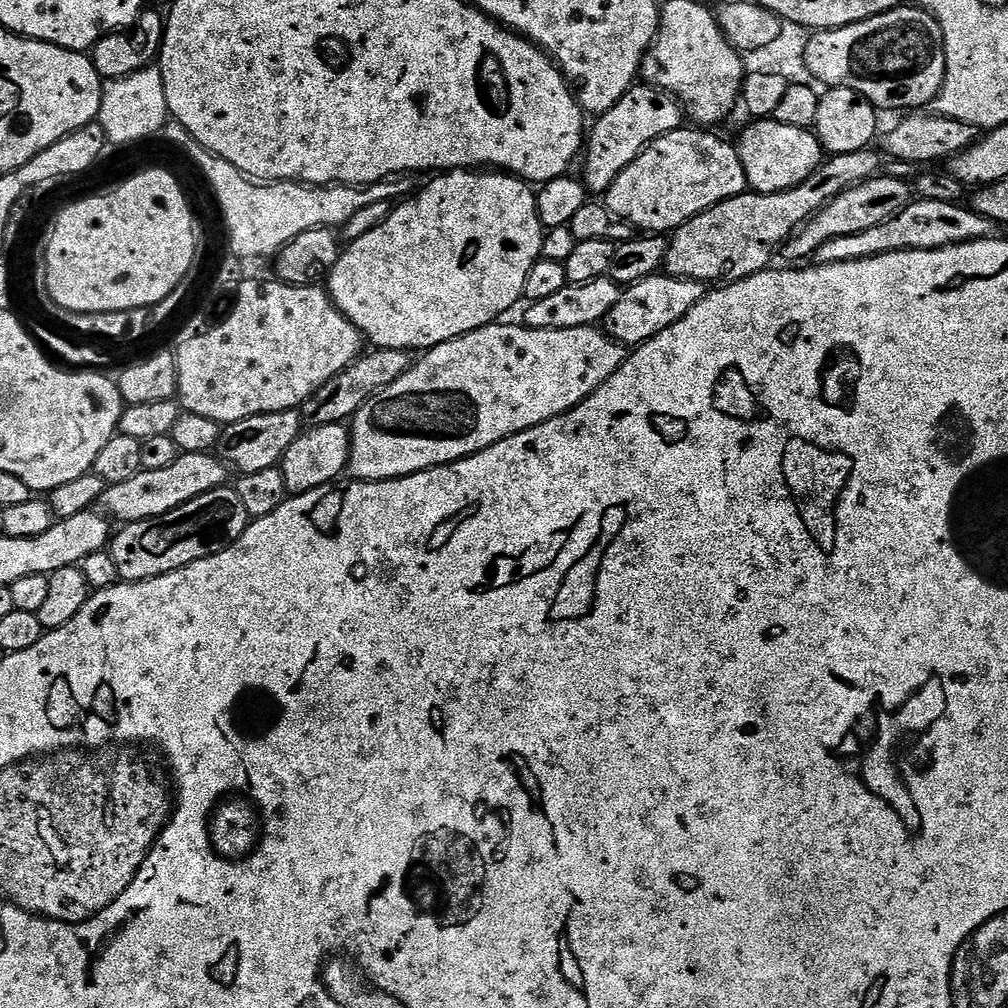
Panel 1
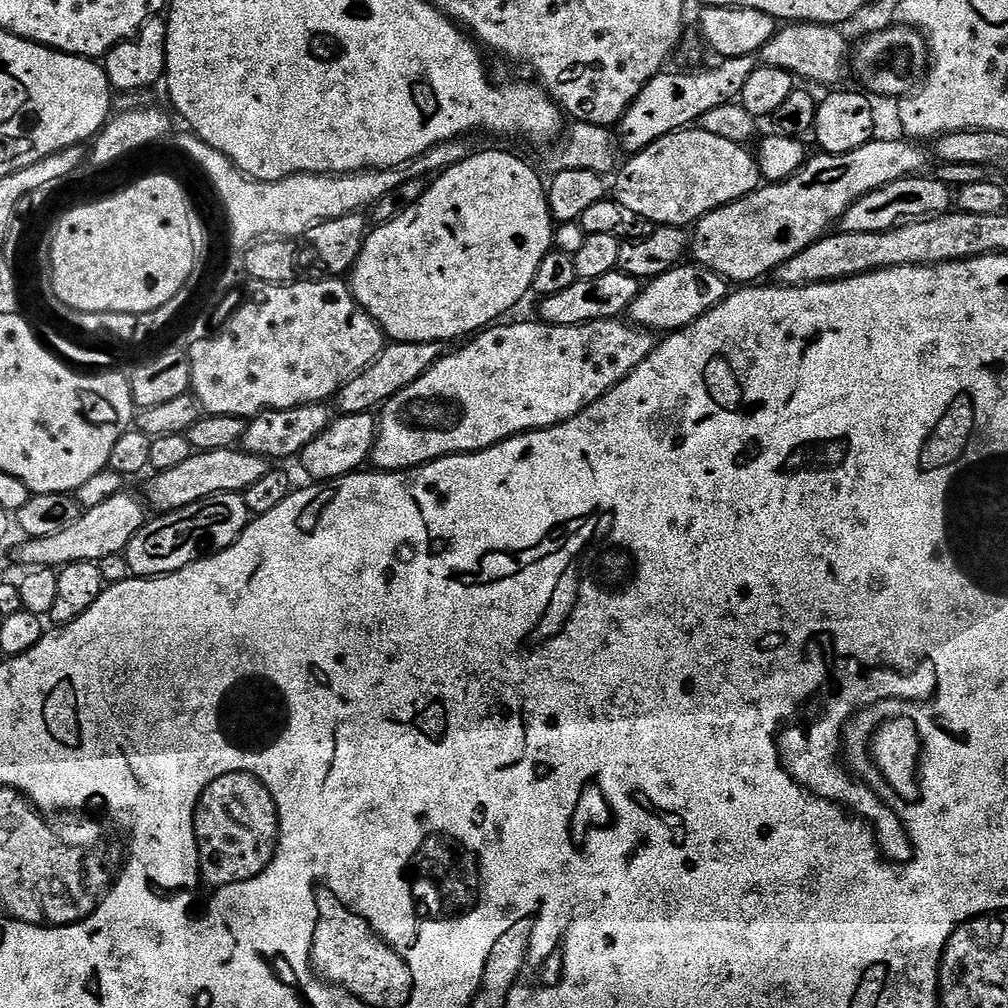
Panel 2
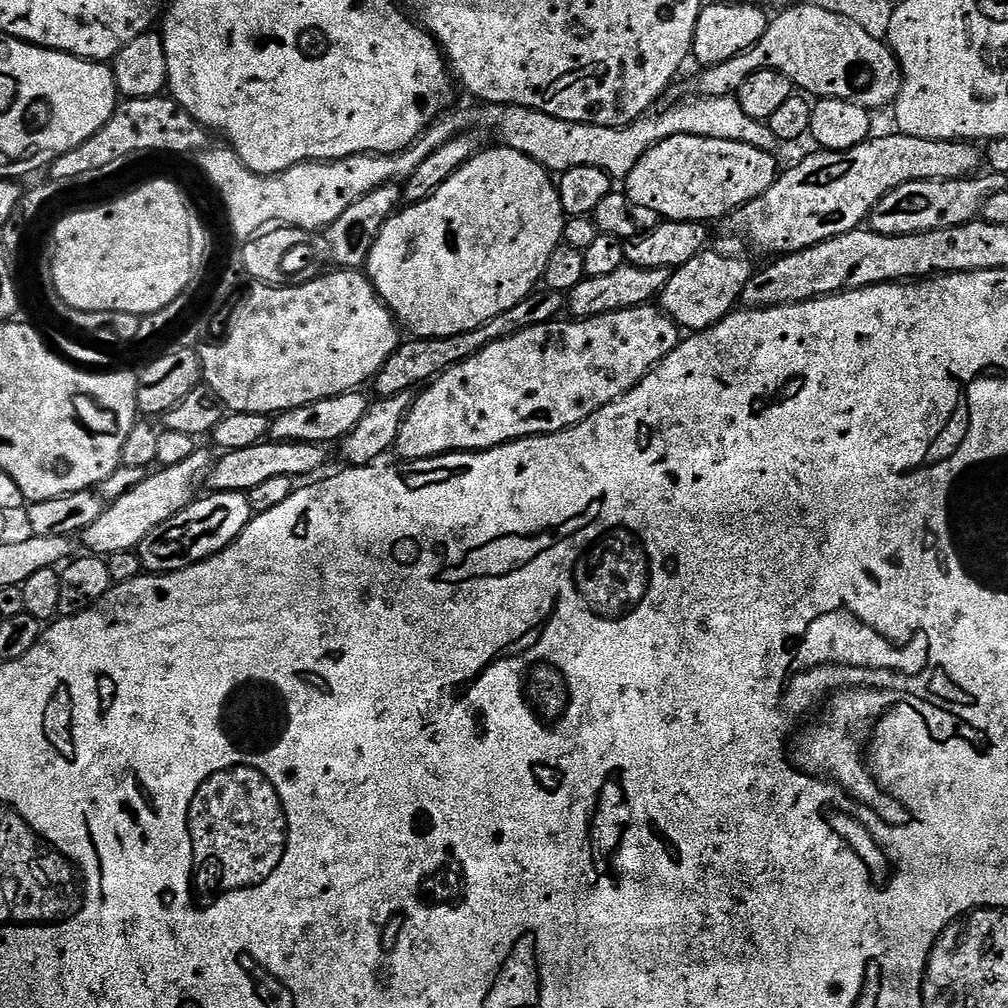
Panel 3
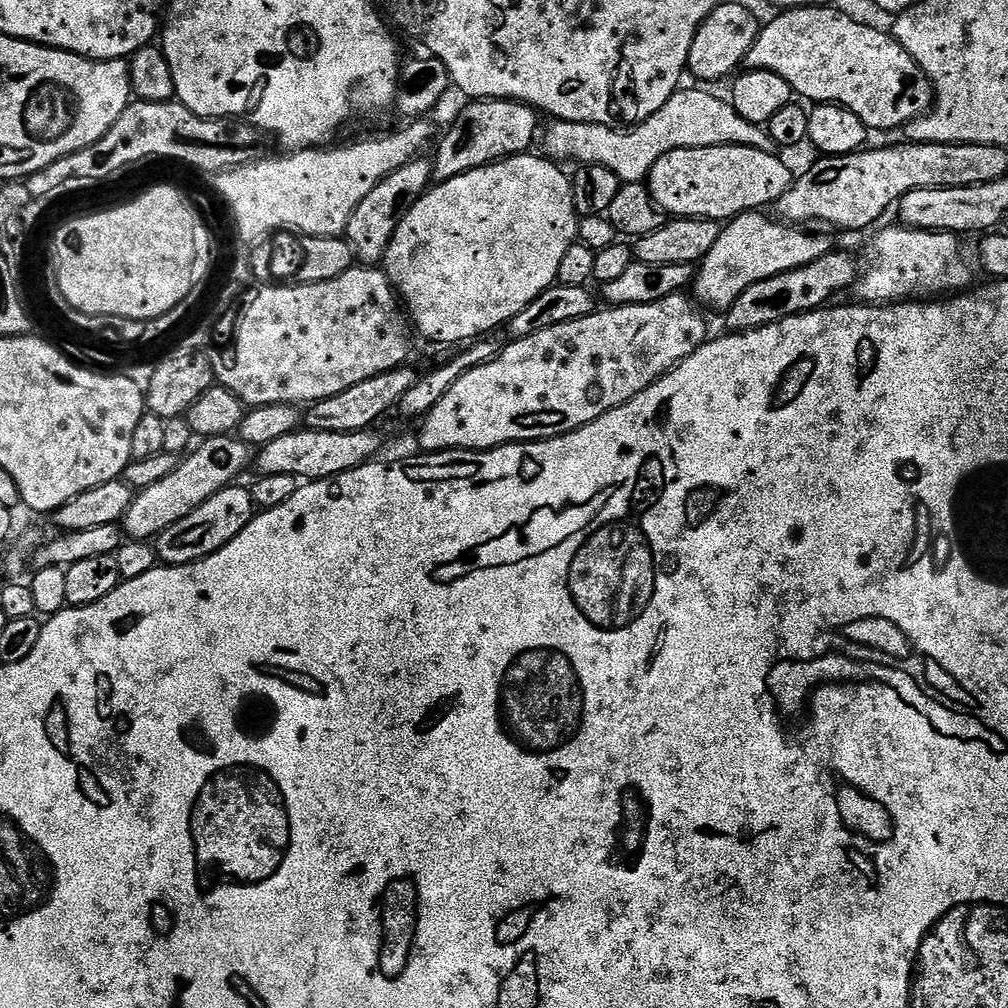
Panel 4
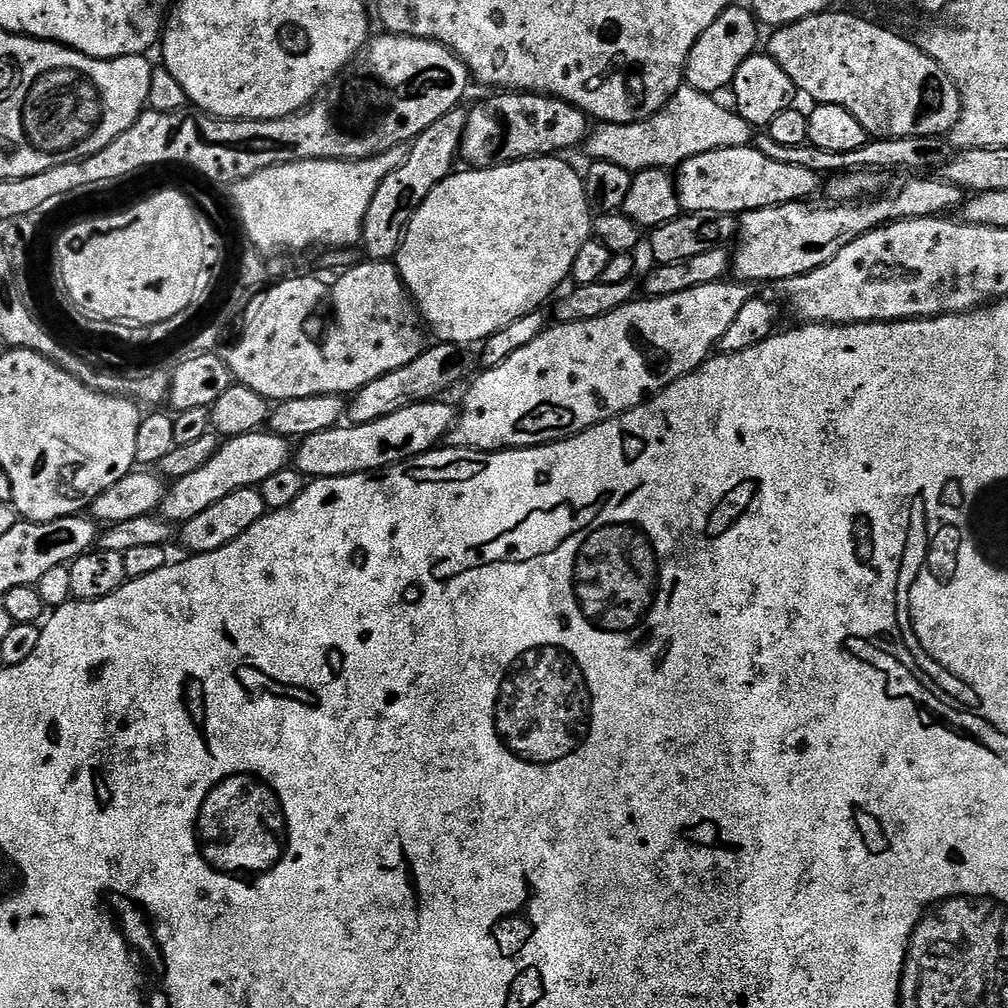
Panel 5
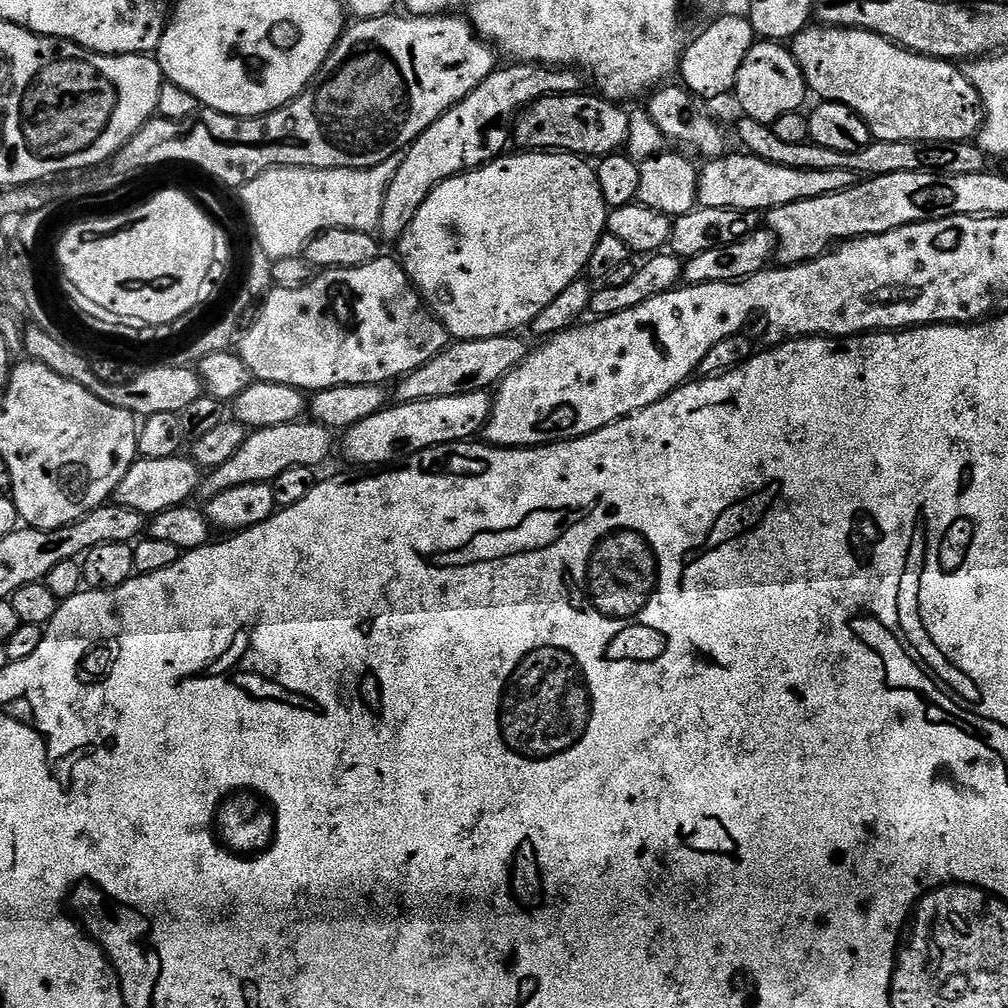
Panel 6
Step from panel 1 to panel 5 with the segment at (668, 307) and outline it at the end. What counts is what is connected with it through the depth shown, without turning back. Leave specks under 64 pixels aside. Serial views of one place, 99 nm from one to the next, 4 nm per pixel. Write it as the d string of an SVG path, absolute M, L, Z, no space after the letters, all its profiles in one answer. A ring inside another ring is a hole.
M943 178L908 180L893 196L883 196L868 198L863 202L779 204L743 213L738 220L738 239L734 244L731 275L748 286L804 276L833 260L838 250L850 246L850 242L862 238L875 228L898 220L917 220L923 216L943 217L955 213L952 211L956 207L957 211L966 200L963 188Z

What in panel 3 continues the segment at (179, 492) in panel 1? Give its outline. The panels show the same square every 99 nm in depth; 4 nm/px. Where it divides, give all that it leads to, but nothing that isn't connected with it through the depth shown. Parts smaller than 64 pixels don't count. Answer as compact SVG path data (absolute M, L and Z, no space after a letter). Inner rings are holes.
M268 438L254 446L246 446L246 450L224 452L221 455L221 460L219 457L208 469L206 484L208 480L207 487L214 492L242 492L246 494L250 490L254 490L254 486L267 482L270 478L279 478L282 474L293 478L299 478L299 476L312 478L317 475L315 472L327 462L328 452L329 449L322 444L278 442Z

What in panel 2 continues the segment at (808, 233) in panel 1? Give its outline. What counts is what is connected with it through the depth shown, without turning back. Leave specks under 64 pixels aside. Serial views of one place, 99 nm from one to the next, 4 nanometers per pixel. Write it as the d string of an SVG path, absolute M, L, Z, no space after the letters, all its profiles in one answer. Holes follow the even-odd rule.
M917 174L892 184L882 186L854 202L850 210L841 218L839 227L854 234L874 234L891 228L900 228L911 220L926 220L929 216L939 216L953 207L954 192L940 180L927 180L927 175Z

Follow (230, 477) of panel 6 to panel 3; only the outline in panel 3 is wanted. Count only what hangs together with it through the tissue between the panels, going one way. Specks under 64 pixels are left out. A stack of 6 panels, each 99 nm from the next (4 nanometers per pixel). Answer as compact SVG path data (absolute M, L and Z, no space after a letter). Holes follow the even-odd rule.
M197 450L190 454L190 458L186 458L186 462L178 462L178 466L157 467L151 474L145 475L144 480L134 486L134 490L126 490L122 498L111 501L104 512L98 514L98 519L86 526L82 533L82 540L88 547L85 549L93 556L105 558L110 554L118 554L118 550L139 549L142 538L146 538L150 530L162 526L162 522L170 522L174 514L178 514L197 499L196 483L199 480L201 483L202 477L213 463L214 456L204 450Z

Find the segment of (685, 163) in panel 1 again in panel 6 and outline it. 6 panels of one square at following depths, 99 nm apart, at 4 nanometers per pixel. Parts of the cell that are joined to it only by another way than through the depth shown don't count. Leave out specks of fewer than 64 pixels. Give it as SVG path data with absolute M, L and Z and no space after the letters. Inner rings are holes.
M725 154L707 161L696 178L696 199L702 208L729 208L743 212L767 213L778 206L806 198L822 198L826 194L854 188L856 173L850 170L798 170L766 162L757 156Z

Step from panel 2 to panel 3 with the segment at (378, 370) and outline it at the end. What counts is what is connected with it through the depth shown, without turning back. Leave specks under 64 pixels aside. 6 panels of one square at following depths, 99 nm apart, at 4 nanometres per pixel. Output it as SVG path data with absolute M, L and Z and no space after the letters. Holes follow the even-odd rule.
M541 287L526 298L522 298L518 306L510 306L510 310L498 314L498 318L490 318L490 322L482 326L474 326L474 330L466 330L462 334L454 334L446 338L405 339L394 350L394 354L390 354L386 366L382 366L382 370L376 375L374 387L377 393L375 395L383 398L419 389L435 380L437 376L441 376L446 369L453 368L458 362L466 362L466 358L474 358L478 350L486 350L486 346L502 338L510 338L527 328L553 323L559 317L556 315L560 311L563 313L565 308L565 293Z

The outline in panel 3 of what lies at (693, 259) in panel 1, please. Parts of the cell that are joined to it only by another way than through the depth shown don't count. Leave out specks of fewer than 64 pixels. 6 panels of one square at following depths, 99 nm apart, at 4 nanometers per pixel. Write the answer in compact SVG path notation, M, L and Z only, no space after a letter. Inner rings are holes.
M873 135L845 152L816 150L789 172L781 171L766 194L736 209L730 221L760 252L806 250L823 240L855 232L871 217L883 196L906 182L963 180L982 164L981 149L979 152L972 142L891 135Z

